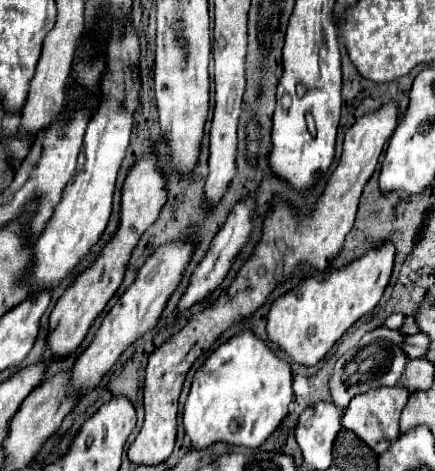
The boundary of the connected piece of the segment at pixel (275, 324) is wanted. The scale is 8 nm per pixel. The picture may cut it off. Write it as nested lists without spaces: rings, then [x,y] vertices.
[[[384,242],[378,250],[368,250],[350,266],[332,272],[324,280],[306,280],[302,286],[280,296],[268,312],[268,342],[274,342],[292,364],[316,366],[344,332],[362,316],[370,314],[384,296],[394,264],[394,246]]]

